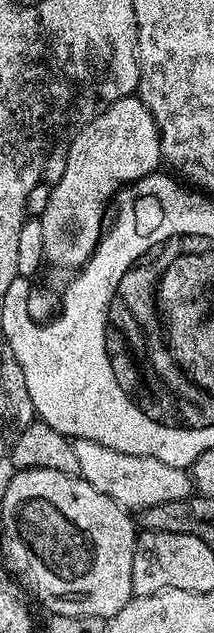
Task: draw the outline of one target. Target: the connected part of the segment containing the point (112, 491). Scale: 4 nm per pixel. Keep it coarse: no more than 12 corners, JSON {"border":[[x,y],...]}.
{"border":[[73,440],[81,479],[126,510],[194,495],[192,475]]}

